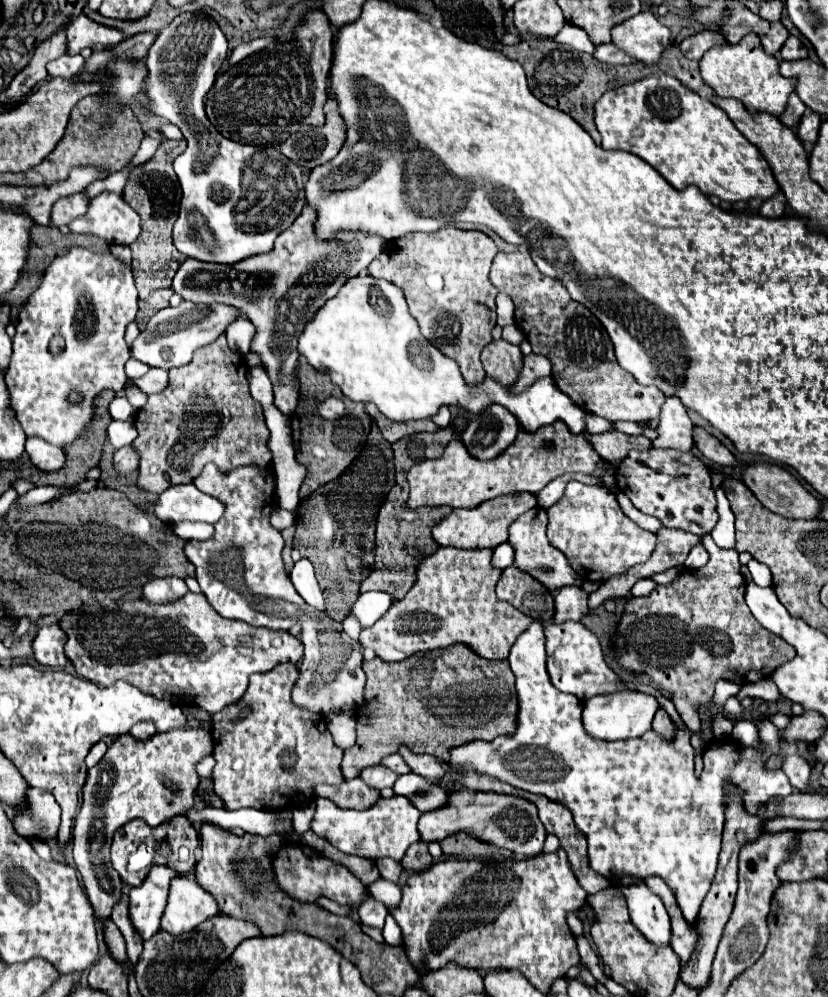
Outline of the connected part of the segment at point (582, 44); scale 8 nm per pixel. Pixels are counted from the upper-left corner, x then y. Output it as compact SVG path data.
M566 24L553 38L557 43L564 44L570 48L584 52L587 54L594 54L596 46L592 44L585 30L574 26L573 24Z

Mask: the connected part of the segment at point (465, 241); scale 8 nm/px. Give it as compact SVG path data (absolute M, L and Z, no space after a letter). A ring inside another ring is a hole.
M442 226L436 232L412 232L412 234L406 234L406 236L400 236L396 240L388 242L384 252L376 260L372 260L372 264L368 266L368 276L374 276L378 280L388 280L404 292L410 316L416 318L422 336L430 344L434 344L442 354L450 356L452 360L456 360L460 364L462 376L468 384L476 384L476 380L480 382L486 376L482 362L480 362L480 352L486 344L492 342L490 330L496 326L494 298L496 298L498 290L488 280L488 272L490 272L496 252L498 252L496 244L482 232ZM432 272L440 272L444 278L444 286L438 292L434 292L426 286L426 274L432 274Z

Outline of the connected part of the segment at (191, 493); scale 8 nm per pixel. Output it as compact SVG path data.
M178 484L160 494L154 514L164 524L182 520L202 520L214 524L222 518L224 504L200 492L194 484Z

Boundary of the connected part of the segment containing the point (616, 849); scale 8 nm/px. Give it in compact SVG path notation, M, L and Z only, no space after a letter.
M534 620L530 628L518 636L516 644L510 650L508 662L516 676L518 692L518 726L514 736L498 736L494 742L476 740L472 744L452 748L450 764L454 764L458 770L450 770L442 780L434 780L434 784L446 786L452 778L466 774L468 770L476 770L478 774L500 778L502 782L508 782L530 794L542 794L554 802L564 804L574 814L578 830L588 840L588 858L592 870L606 876L612 884L620 880L622 872L628 872L636 878L646 878L652 874L660 876L674 890L684 918L692 922L698 916L700 904L710 890L716 874L724 812L730 798L728 786L740 790L742 804L748 814L756 814L760 806L764 806L770 798L788 796L792 792L792 786L784 772L766 770L768 758L772 754L778 754L780 750L782 732L766 718L762 722L756 722L760 736L760 744L756 746L756 750L762 754L758 758L744 758L742 748L736 742L716 738L714 746L704 752L704 776L698 778L694 774L690 730L676 726L676 740L664 740L654 730L632 740L616 742L604 742L588 736L582 728L582 702L576 696L564 694L554 688L548 678L544 634L540 622Z

